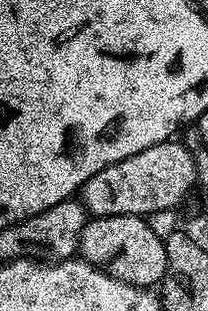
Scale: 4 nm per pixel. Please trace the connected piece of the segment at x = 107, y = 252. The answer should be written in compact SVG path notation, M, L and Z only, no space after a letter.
M141 215L88 218L79 234L78 254L84 263L100 269L109 268L112 279L120 279L130 287L151 289L147 287L162 284L167 268L167 245L164 236L159 236L147 223L150 222Z

